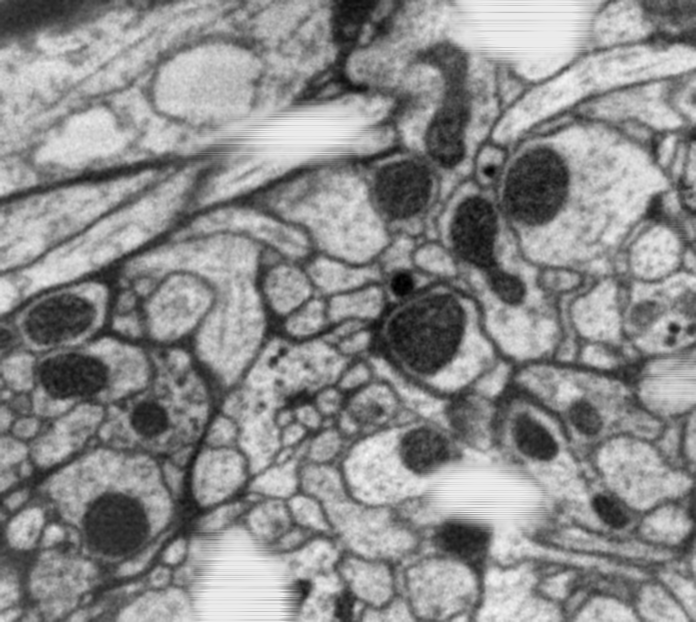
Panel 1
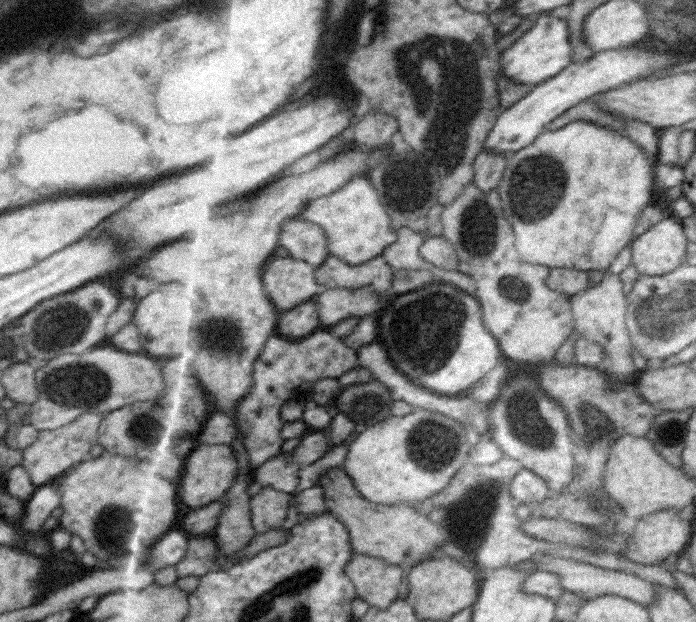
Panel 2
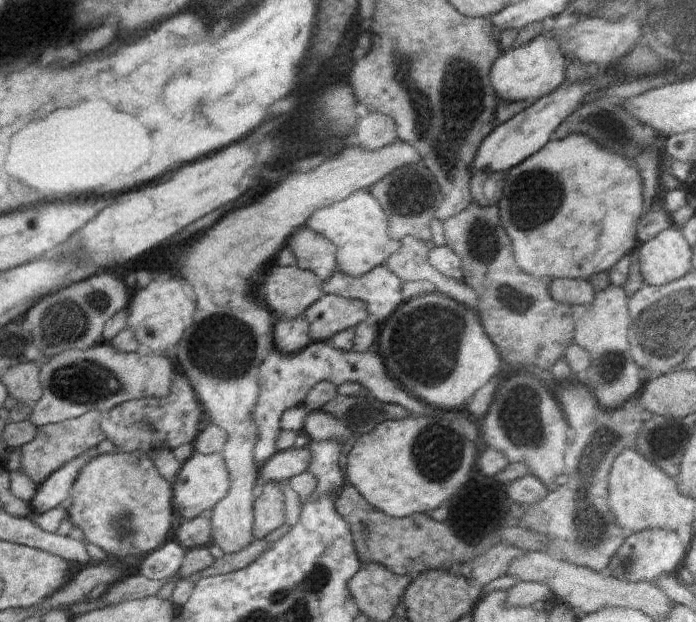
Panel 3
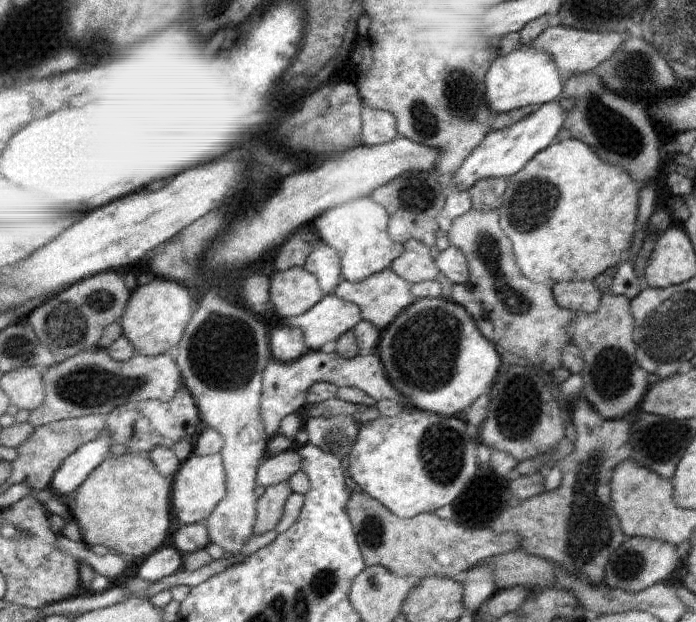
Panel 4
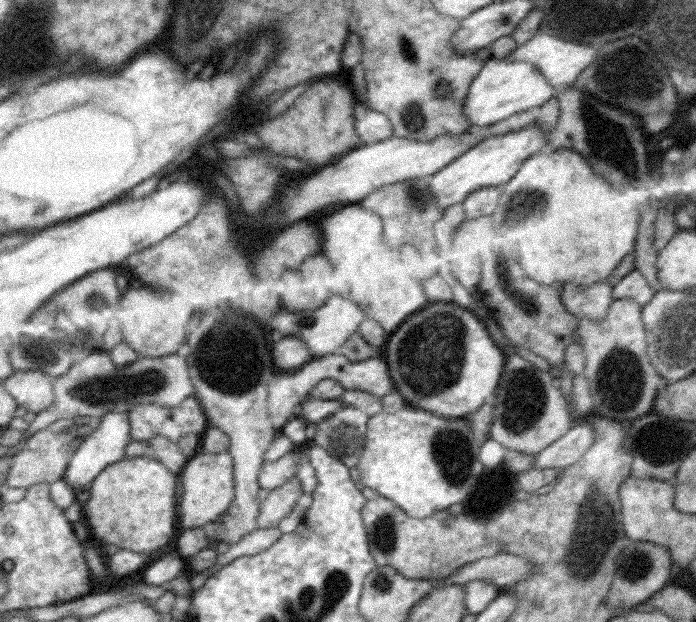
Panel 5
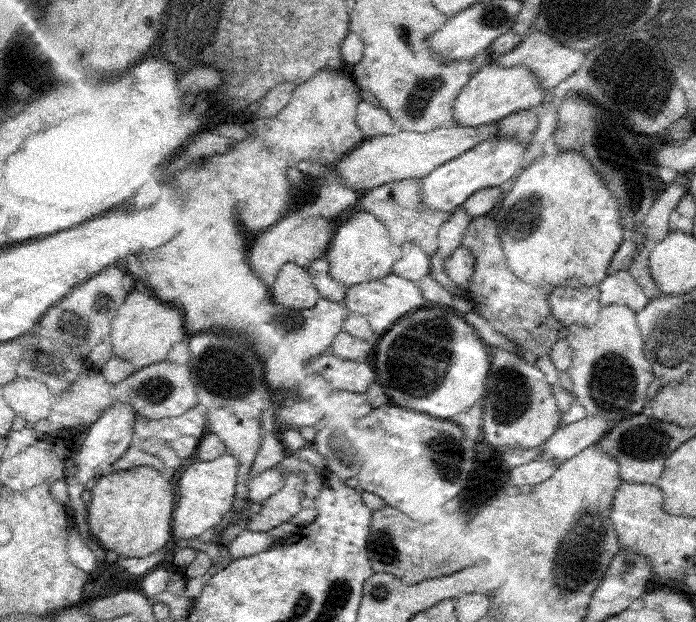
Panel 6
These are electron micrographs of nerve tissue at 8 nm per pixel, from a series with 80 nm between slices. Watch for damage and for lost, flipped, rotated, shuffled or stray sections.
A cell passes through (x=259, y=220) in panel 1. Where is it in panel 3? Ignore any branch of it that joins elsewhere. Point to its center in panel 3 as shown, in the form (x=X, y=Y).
(x=314, y=252)

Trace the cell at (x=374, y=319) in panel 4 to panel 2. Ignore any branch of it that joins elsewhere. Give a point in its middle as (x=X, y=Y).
(x=333, y=273)

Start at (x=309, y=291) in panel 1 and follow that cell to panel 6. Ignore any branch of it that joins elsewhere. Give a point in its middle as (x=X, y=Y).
(x=294, y=288)

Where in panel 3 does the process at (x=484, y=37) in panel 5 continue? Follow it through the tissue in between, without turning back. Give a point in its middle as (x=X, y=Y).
(x=522, y=11)

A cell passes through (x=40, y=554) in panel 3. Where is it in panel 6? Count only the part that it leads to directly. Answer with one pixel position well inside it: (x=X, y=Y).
(x=31, y=576)

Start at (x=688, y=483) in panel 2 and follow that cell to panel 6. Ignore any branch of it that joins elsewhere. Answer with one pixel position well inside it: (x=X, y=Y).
(x=670, y=542)

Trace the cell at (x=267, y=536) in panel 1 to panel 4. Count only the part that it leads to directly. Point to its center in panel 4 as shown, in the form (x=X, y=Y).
(x=270, y=507)

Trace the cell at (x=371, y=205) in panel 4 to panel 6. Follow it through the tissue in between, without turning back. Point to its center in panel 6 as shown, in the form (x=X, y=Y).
(x=361, y=252)

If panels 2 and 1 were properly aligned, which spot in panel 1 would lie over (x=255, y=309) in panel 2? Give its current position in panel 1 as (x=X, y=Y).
(x=254, y=315)

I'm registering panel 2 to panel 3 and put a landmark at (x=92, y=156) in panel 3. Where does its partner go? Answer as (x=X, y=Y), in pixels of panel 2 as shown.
(x=91, y=162)

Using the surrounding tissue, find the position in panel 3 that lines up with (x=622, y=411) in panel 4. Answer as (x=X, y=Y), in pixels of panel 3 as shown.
(x=622, y=411)

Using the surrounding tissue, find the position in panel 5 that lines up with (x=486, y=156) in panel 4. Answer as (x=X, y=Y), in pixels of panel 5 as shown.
(x=479, y=157)

